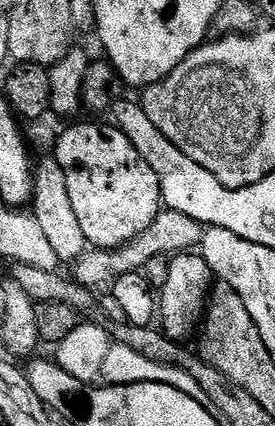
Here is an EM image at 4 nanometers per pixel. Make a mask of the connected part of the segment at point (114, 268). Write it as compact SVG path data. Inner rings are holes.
M163 209L155 217L155 221L151 221L151 225L147 225L147 229L143 229L143 233L139 233L137 239L127 241L122 247L87 249L72 264L71 275L79 285L98 289L97 287L103 286L104 283L106 286L112 284L114 279L140 272L141 266L151 257L172 257L192 252L200 244L202 234L202 224L187 217L187 213Z

